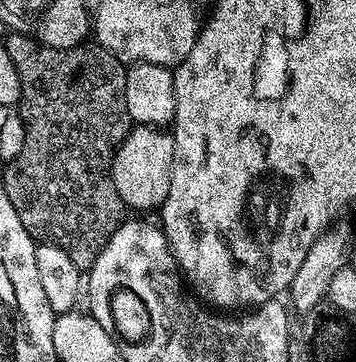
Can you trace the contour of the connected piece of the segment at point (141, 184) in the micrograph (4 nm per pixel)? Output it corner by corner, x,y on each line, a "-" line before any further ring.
148,126
132,129
115,151
115,159
111,162
111,179
124,207
155,211
162,207
163,201
169,196
174,155
175,140
168,133

